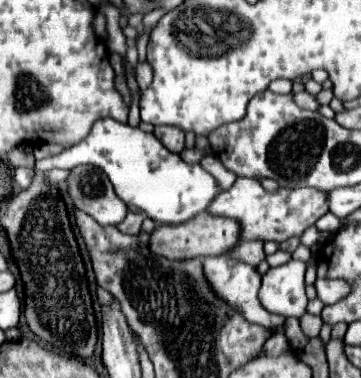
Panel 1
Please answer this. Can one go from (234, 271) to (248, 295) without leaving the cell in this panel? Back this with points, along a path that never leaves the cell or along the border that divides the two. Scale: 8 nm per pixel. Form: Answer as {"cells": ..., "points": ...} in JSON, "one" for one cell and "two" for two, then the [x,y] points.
{"cells":"one","points":[[236,282]]}

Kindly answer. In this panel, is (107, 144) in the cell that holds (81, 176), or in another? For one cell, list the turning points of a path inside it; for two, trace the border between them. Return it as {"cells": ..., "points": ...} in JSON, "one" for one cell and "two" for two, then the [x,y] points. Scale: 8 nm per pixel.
{"cells":"two","points":[[69,171],[73,167],[81,165],[101,168],[101,171],[108,175],[118,198],[129,209]]}

